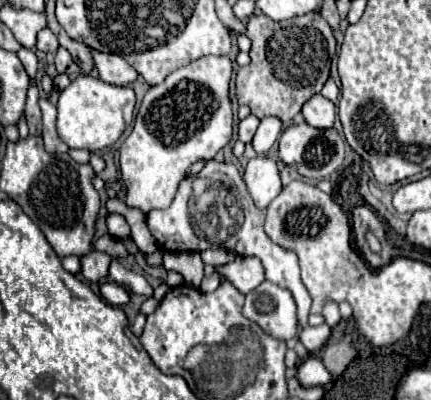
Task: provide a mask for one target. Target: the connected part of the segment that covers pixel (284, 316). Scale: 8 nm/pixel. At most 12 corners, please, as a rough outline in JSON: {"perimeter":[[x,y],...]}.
{"perimeter":[[269,280],[243,316],[277,340],[297,334],[293,296]]}

